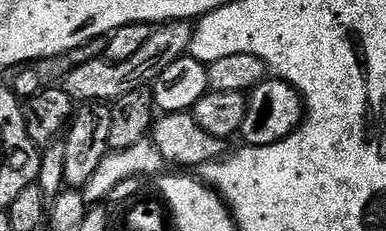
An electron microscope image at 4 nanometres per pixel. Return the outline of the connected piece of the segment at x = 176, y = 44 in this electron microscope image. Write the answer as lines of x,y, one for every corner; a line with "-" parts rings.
168,22
157,27
151,33
149,40
141,46
132,56
124,61
114,61
111,58
101,58
82,62
70,74
66,74
62,81
62,89
73,102
115,102
120,96
141,87
140,79
144,72
151,73
153,69
165,68
170,62
174,62
182,55
182,40
180,44
181,25
176,22

